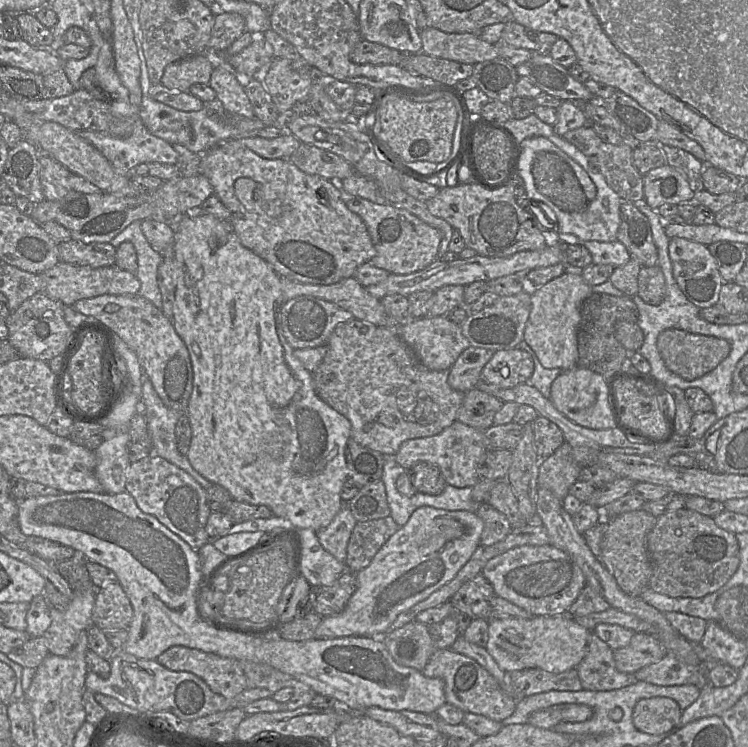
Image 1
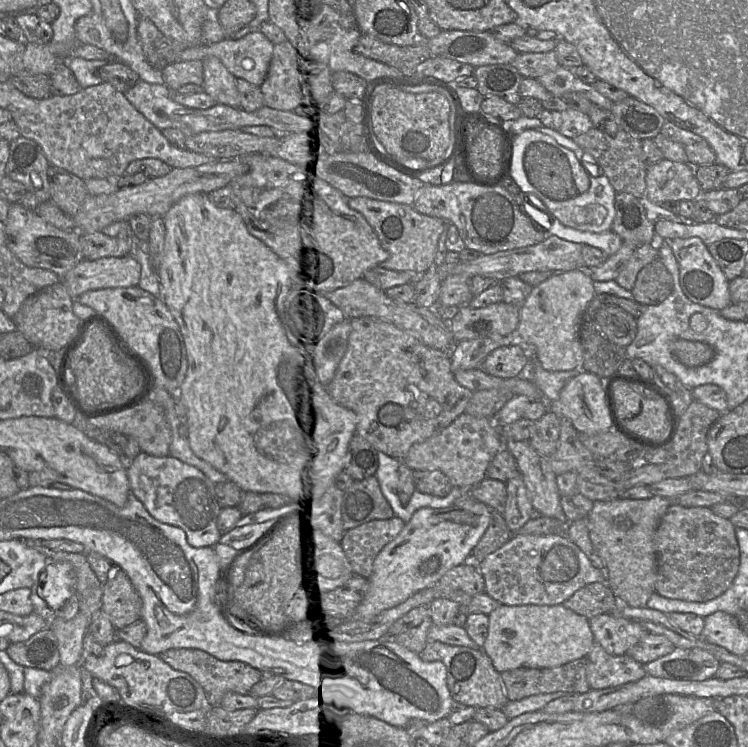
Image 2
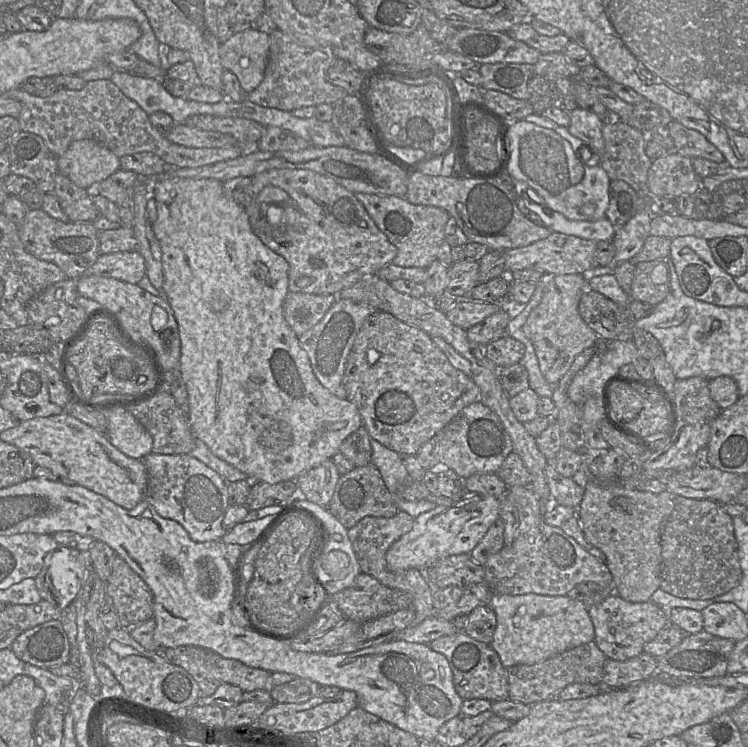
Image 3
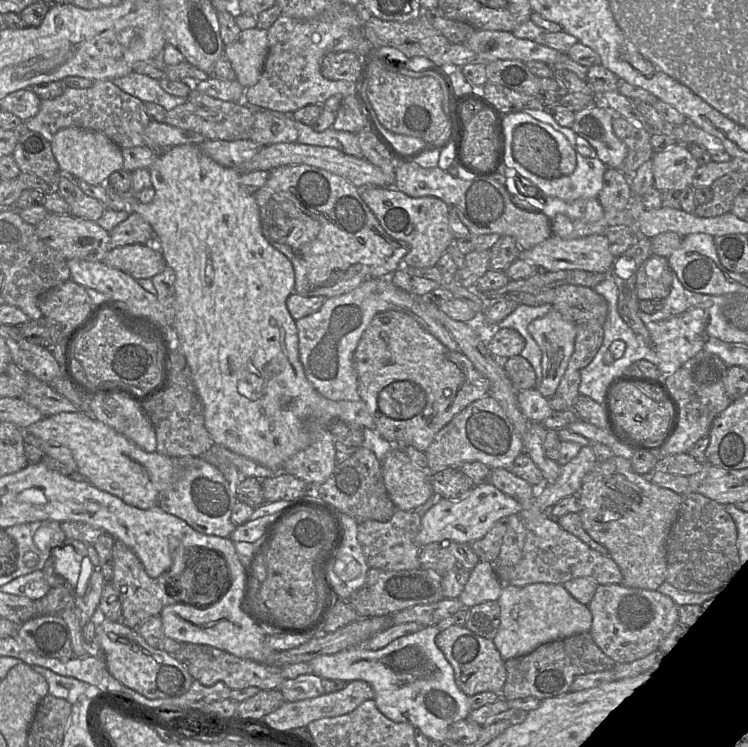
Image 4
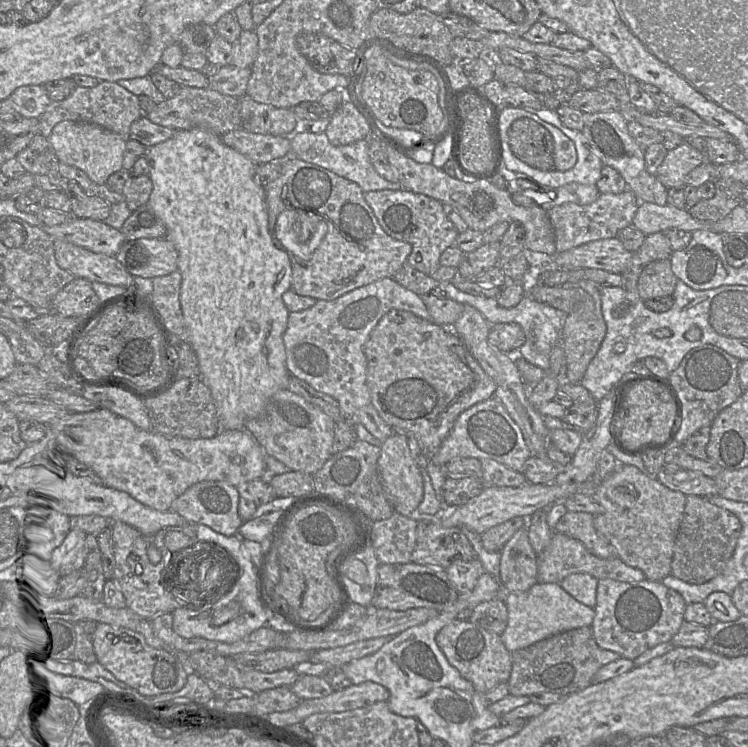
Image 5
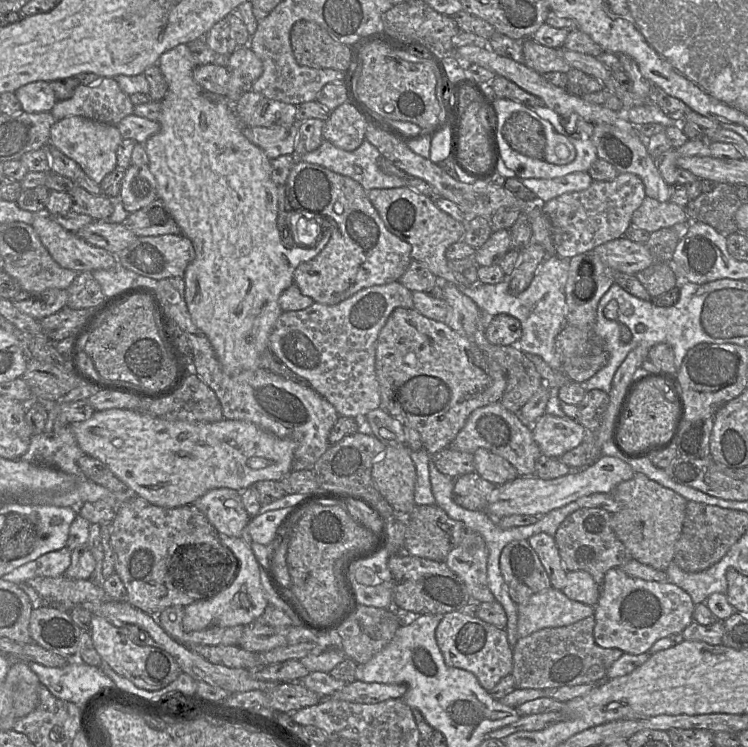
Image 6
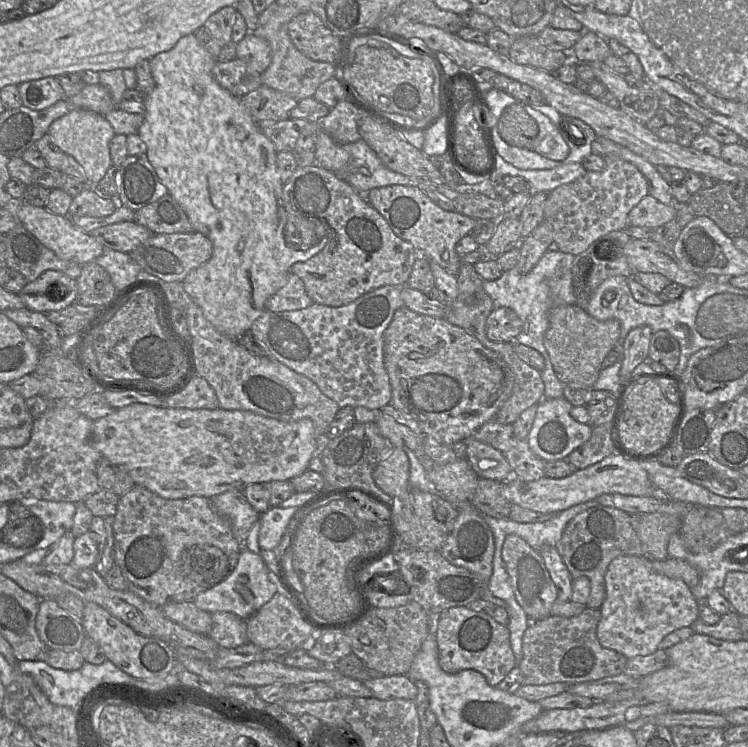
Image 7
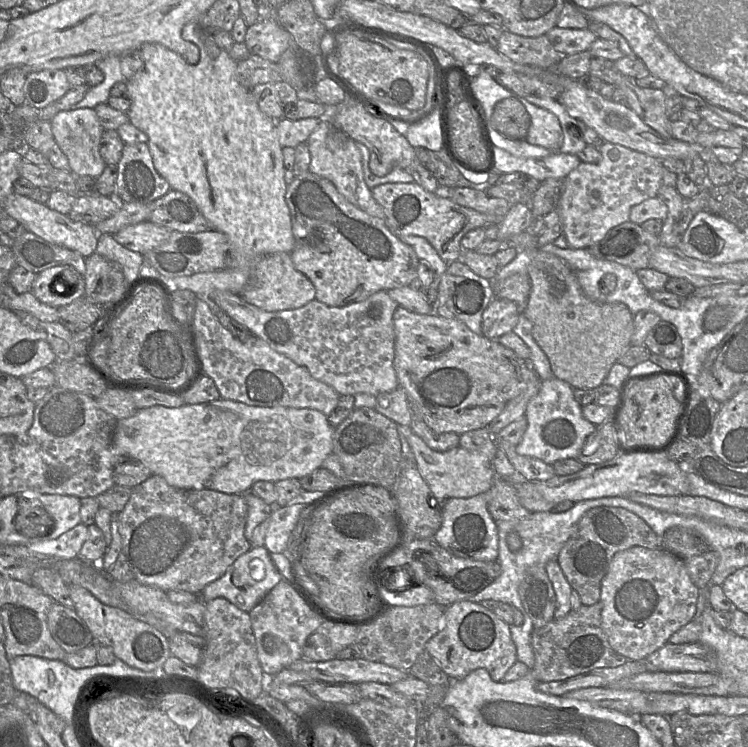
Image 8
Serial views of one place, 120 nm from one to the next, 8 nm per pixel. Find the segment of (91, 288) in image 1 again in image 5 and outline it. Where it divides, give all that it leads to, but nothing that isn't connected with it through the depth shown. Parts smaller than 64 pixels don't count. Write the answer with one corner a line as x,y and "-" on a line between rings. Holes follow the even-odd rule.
166,238
126,241
115,258
133,276
153,279
178,270
178,252

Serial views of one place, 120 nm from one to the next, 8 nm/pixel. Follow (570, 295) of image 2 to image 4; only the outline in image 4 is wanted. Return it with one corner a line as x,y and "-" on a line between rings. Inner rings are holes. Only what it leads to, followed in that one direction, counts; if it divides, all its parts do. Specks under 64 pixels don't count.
552,310
533,320
528,331
542,351
542,380
534,388
550,398
556,393
574,352
576,323

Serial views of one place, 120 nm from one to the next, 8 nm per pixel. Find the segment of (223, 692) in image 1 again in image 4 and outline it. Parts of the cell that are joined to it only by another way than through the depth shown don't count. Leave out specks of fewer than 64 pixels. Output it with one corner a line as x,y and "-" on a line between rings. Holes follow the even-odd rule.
182,643
181,648
174,653
174,657
185,666
194,680
207,687
223,682
231,690
251,686
260,690
274,690
285,680
281,667
242,659
209,645

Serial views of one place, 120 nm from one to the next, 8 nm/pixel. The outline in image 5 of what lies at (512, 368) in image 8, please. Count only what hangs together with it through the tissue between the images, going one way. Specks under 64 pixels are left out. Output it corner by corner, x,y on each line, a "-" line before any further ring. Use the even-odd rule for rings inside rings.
392,309
386,313
371,331
363,347
363,351
367,359
366,384
370,393
370,404
376,409
380,417
393,428
394,433
404,432
414,435
423,453
428,458
433,456
438,450
442,441
453,428
456,419
463,411
495,395
496,384
494,380
482,369
463,340
452,329
439,325
434,321
424,320
411,312

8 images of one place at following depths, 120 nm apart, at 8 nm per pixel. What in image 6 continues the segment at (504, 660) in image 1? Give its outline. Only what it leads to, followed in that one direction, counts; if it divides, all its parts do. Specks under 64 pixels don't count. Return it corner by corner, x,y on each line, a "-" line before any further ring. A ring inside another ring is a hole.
550,587
533,594
525,604
519,604
518,638
544,628
563,627
594,614
594,607
569,599
560,590

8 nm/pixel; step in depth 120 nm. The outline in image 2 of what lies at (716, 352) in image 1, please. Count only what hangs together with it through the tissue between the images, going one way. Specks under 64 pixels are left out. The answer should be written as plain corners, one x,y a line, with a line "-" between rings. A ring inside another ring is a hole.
680,336
671,343
671,354
687,367
699,367
713,359
715,350
708,342

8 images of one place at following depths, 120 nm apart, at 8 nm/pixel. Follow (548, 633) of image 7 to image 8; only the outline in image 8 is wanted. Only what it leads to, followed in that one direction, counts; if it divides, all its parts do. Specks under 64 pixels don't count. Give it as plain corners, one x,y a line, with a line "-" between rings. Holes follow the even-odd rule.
602,602
582,605
560,619
553,619
541,628
534,628
531,644
535,664
531,669
537,682
566,680
594,669
615,668
628,661
610,646
601,625

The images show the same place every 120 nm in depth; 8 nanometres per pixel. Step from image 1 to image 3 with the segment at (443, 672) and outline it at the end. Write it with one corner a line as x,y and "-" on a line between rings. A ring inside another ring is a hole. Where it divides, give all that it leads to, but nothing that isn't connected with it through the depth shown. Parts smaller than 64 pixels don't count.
458,631
432,641
429,647
447,658
453,673
455,690
463,700
486,699
498,702
509,698
507,668
502,665
491,644
479,642
464,631

